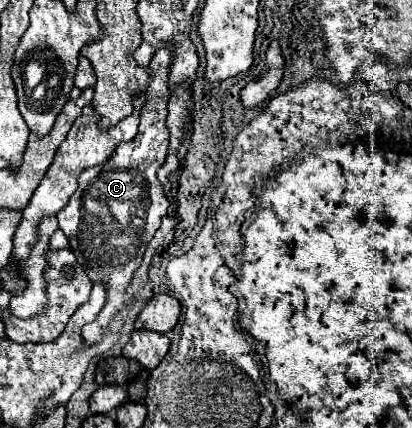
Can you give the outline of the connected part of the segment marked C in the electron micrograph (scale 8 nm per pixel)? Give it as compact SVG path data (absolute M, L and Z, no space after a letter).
M158 49L148 65L150 69L150 81L148 81L148 89L146 89L146 103L142 105L140 111L140 127L138 127L138 135L134 141L118 145L116 153L112 153L112 157L108 157L108 161L104 161L104 165L96 165L92 169L84 169L84 173L80 173L78 179L78 189L76 193L70 197L68 205L58 213L58 223L60 229L64 231L64 235L70 241L70 249L74 251L78 263L84 267L86 275L90 277L90 281L100 281L104 283L106 289L106 305L104 309L98 313L98 317L82 327L82 337L86 345L94 345L102 339L104 329L108 327L108 323L112 321L112 317L124 307L124 299L126 289L136 273L136 269L142 265L142 257L146 251L148 241L154 237L156 229L160 227L160 219L164 215L168 215L168 197L162 189L162 183L156 179L156 171L164 165L166 155L168 155L168 127L166 127L166 115L168 115L168 99L170 99L170 87L166 85L168 81L168 73L170 73L170 63L172 63L172 53L168 49Z

